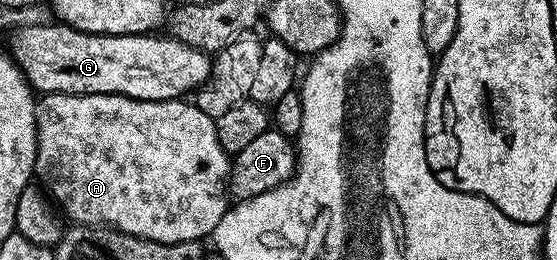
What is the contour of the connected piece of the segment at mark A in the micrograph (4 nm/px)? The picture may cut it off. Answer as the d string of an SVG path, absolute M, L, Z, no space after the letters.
M44 94L38 99L35 108L37 124L37 152L35 153L34 177L38 179L44 191L53 199L55 206L75 224L84 226L112 226L126 234L138 238L148 238L161 244L177 244L178 242L199 242L203 237L214 235L217 220L225 216L229 209L229 175L232 159L221 148L217 140L215 119L205 116L201 108L190 101L176 100L167 102L150 102L143 99L131 99L125 95L67 95Z

